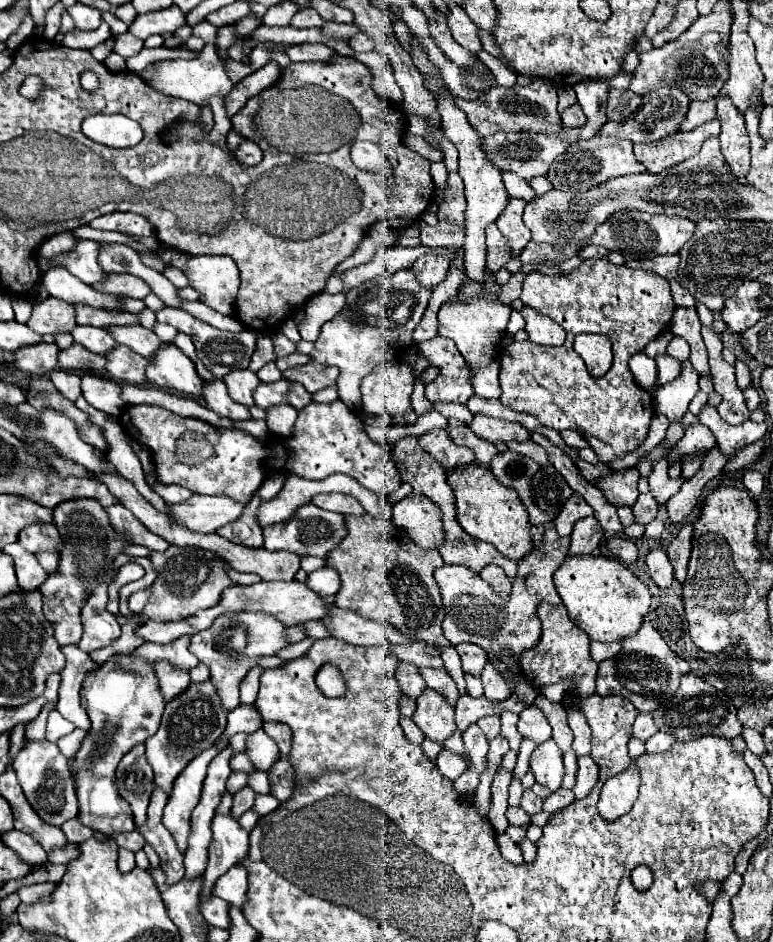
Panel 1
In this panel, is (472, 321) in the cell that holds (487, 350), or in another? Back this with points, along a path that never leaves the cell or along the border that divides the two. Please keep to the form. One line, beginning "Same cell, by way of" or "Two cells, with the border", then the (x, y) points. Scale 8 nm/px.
Same cell, by way of (479, 337)

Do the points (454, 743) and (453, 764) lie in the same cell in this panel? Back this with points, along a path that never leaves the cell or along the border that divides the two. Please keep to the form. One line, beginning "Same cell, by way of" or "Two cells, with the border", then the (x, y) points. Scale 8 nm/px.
Two cells, with the border (443, 748), (448, 749), (448, 751), (451, 751), (456, 755), (462, 756), (464, 758), (464, 761), (466, 761), (466, 765), (468, 765), (468, 769)

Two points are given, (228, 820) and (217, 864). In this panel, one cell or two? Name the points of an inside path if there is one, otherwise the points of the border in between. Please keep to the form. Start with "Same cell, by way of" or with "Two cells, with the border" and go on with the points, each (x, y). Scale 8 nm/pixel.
Same cell, by way of (222, 842), (226, 860)

